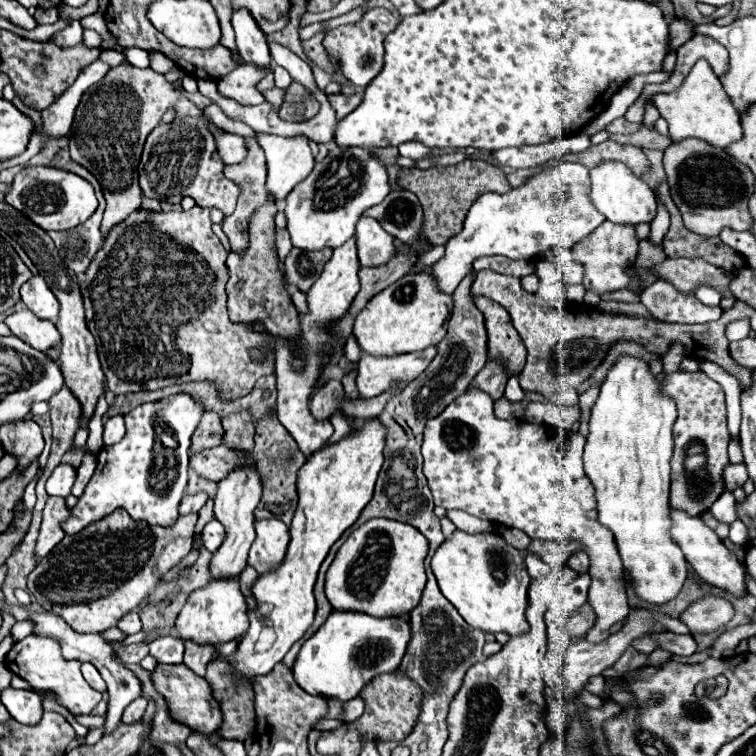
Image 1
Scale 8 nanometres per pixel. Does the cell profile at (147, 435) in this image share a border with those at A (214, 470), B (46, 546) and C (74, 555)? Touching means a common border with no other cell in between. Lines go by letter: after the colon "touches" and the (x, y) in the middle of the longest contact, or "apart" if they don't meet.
A: touches (188, 461)
B: touches (65, 520)
C: touches (131, 518)

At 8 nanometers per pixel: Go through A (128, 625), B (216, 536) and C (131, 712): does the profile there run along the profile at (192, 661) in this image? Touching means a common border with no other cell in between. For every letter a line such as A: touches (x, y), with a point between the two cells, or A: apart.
A: apart
B: apart
C: apart

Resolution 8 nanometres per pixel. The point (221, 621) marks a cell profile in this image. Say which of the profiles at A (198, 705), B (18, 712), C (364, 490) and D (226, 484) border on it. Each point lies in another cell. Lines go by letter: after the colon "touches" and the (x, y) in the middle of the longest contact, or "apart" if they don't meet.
A: apart
B: apart
C: touches (247, 625)
D: touches (224, 577)

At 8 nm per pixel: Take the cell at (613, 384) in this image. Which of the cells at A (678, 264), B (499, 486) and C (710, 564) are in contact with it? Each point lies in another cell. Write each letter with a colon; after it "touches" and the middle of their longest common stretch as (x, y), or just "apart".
A: apart
B: touches (614, 541)
C: touches (674, 538)

